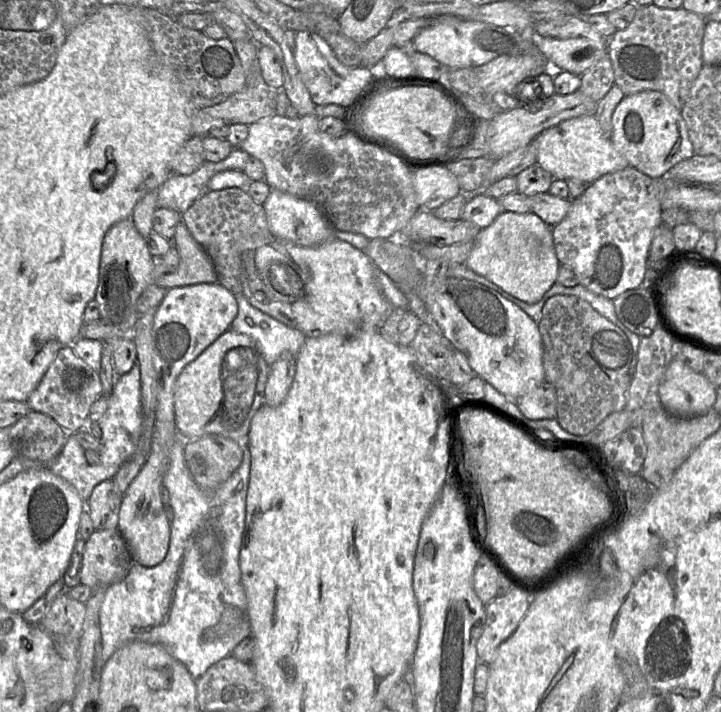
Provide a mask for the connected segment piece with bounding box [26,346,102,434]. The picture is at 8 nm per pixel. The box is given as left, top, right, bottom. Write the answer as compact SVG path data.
M72 346L61 348L26 403L30 410L41 412L54 419L69 434L86 429L89 410L102 395L99 373L78 357Z

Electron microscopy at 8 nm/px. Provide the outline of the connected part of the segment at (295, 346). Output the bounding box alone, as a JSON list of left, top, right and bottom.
[230,294,307,365]

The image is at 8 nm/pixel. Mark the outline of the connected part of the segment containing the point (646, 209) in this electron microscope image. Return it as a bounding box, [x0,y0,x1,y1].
[553,167,662,300]

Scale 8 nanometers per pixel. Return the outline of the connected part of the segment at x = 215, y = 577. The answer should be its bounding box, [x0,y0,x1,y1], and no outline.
[99,436,251,679]

